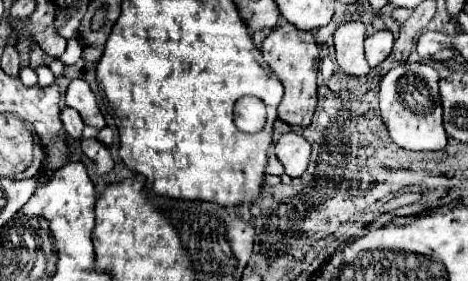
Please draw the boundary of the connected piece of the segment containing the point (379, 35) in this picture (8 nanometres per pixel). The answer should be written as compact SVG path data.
M379 30L373 36L367 36L365 40L365 56L371 68L381 64L393 48L393 34L389 30Z

